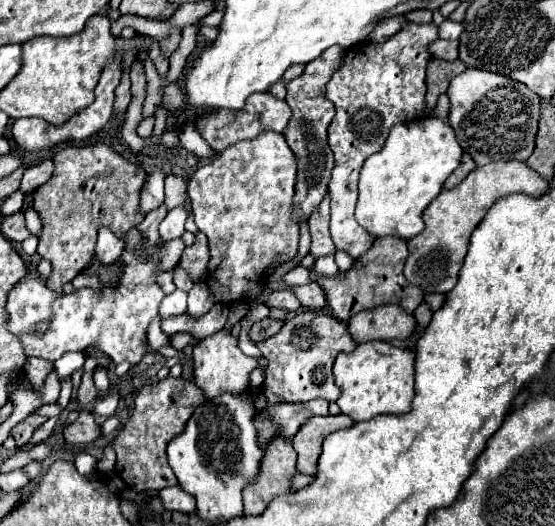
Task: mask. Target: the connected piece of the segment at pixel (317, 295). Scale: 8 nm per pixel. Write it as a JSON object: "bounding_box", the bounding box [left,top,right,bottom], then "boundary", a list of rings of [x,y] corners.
{"bounding_box":[295,282,327,310],"boundary":[[[315,282],[297,286],[297,288],[295,288],[295,294],[297,294],[299,302],[301,302],[305,308],[311,308],[311,310],[323,310],[323,308],[327,306],[327,300],[325,300],[325,294],[323,294],[321,286],[315,284]]]}

